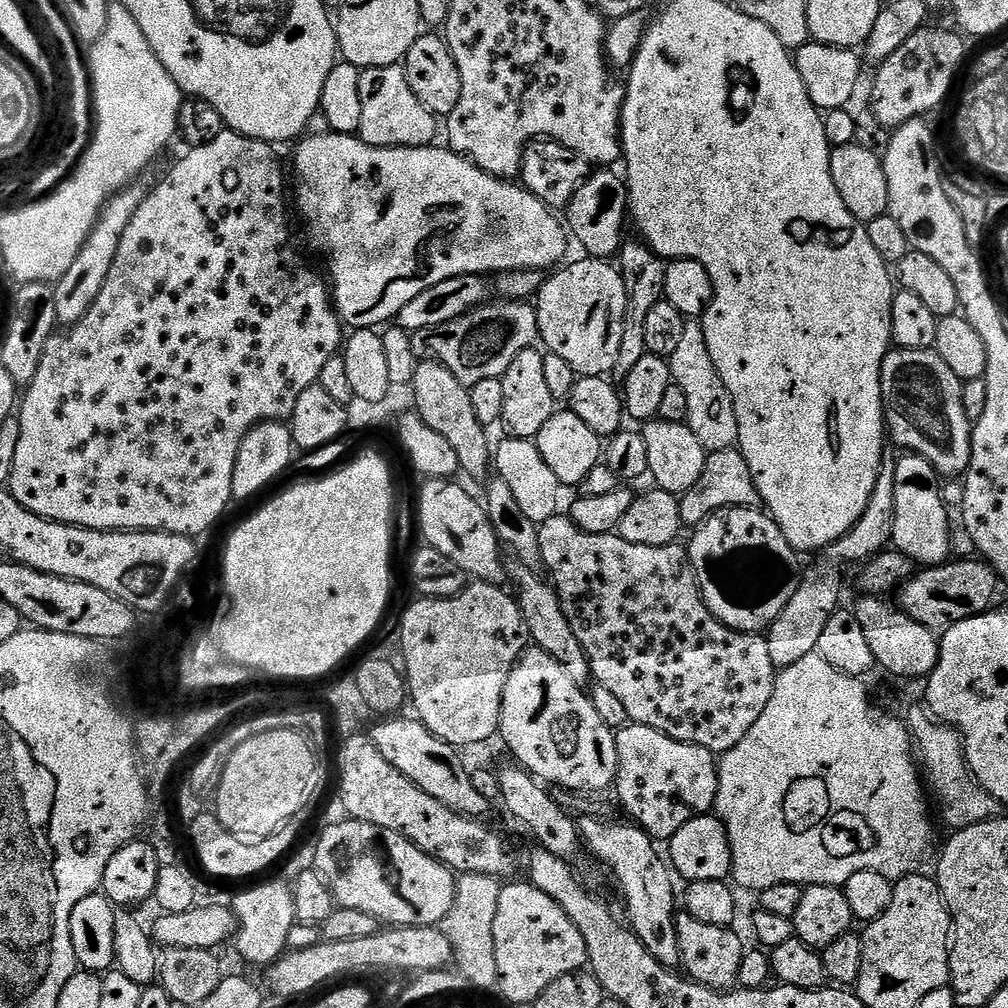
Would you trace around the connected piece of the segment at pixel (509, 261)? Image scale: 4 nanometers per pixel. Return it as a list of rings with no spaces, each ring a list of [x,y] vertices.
[[[324,130],[321,136],[309,135],[307,138],[301,139],[295,145],[296,148],[296,204],[300,207],[300,216],[304,219],[304,224],[308,227],[308,232],[312,235],[312,240],[328,255],[328,272],[330,277],[330,291],[332,294],[332,302],[336,310],[337,316],[340,318],[341,325],[347,326],[349,329],[357,328],[375,328],[387,325],[389,322],[395,321],[396,315],[402,310],[402,306],[406,306],[406,302],[411,302],[413,298],[418,298],[418,294],[422,294],[422,290],[430,290],[430,286],[438,286],[438,282],[446,282],[450,278],[458,278],[459,276],[484,276],[491,274],[499,274],[501,272],[513,272],[514,270],[552,270],[557,267],[565,259],[564,255],[568,252],[568,244],[570,245],[570,236],[566,231],[565,225],[562,223],[553,209],[546,207],[538,198],[534,198],[534,194],[530,194],[523,183],[513,182],[512,180],[499,180],[497,176],[486,174],[486,170],[482,170],[477,164],[467,160],[464,156],[459,156],[457,152],[452,151],[447,146],[429,146],[427,148],[375,148],[360,139],[359,135],[343,136],[340,132]]]

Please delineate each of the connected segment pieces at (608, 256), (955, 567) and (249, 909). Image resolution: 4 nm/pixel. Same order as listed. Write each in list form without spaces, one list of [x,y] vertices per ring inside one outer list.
[[[616,170],[593,171],[591,173],[591,175],[589,175],[587,182],[585,182],[584,185],[581,186],[580,189],[578,190],[578,194],[574,194],[574,198],[572,199],[572,201],[570,203],[568,203],[568,206],[566,209],[566,215],[568,215],[568,220],[567,220],[567,216],[566,216],[566,228],[567,228],[567,231],[570,233],[571,239],[573,241],[575,241],[575,243],[577,240],[577,242],[580,243],[581,246],[584,247],[586,251],[588,251],[585,253],[587,253],[587,255],[589,257],[595,258],[597,260],[611,261],[613,259],[613,257],[615,257],[617,255],[617,253],[619,253],[622,245],[625,243],[625,240],[626,240],[626,235],[624,236],[624,220],[625,220],[625,224],[626,224],[626,217],[629,215],[628,186],[627,186],[625,177],[623,175],[621,175],[621,173],[619,171],[617,171],[618,173],[612,172],[612,171],[616,171]]]
[[[956,559],[917,571],[915,576],[911,576],[898,589],[898,606],[906,615],[914,618],[914,622],[922,622],[922,626],[933,630],[943,630],[993,607],[992,599],[996,596],[996,588],[998,589],[998,577],[992,571],[992,565],[979,559]]]
[[[280,880],[269,884],[260,884],[257,888],[248,888],[230,900],[230,907],[236,913],[237,933],[234,945],[240,956],[248,964],[273,964],[284,955],[288,946],[290,930],[298,923],[292,889]]]

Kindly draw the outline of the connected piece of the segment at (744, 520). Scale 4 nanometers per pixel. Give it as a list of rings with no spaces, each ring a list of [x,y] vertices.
[[[722,508],[712,516],[708,516],[695,529],[692,541],[687,541],[688,556],[692,560],[692,569],[696,572],[696,580],[700,583],[700,593],[708,609],[726,625],[736,632],[755,632],[768,630],[794,592],[798,590],[802,579],[800,560],[796,549],[786,542],[782,530],[772,521],[767,511],[754,508]]]

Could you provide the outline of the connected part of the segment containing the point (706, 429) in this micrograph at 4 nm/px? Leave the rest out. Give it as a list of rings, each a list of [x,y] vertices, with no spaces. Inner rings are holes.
[[[699,319],[688,320],[686,331],[682,333],[680,344],[670,357],[670,363],[674,383],[686,390],[686,398],[690,402],[686,423],[694,430],[698,442],[702,442],[705,453],[737,447],[738,418],[734,414],[734,402],[722,378],[718,378],[714,362],[710,362],[710,349],[706,346],[704,326]]]

